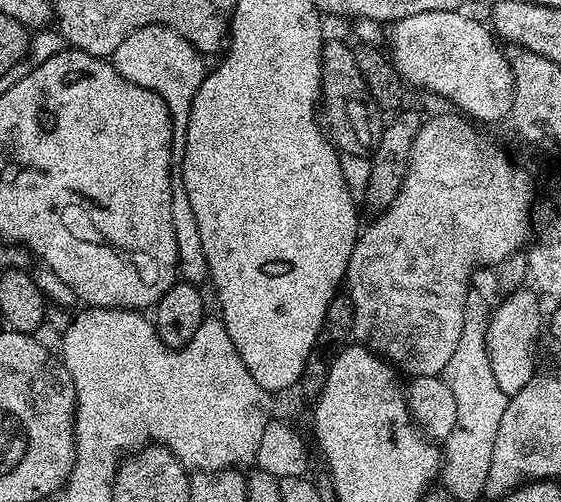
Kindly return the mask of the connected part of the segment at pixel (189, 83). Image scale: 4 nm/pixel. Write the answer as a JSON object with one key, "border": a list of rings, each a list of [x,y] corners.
{"border":[[[159,23],[130,33],[130,37],[126,37],[126,41],[122,41],[122,45],[118,45],[110,57],[112,66],[122,77],[161,95],[176,125],[188,122],[188,115],[192,112],[192,98],[196,96],[196,90],[202,85],[206,74],[203,61],[201,52],[190,41],[186,41],[180,32],[162,27]]]}

